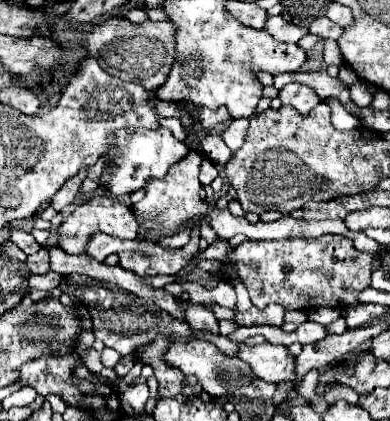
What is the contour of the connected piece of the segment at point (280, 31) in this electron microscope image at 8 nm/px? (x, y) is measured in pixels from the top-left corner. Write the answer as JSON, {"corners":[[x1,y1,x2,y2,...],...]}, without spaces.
{"corners":[[272,16,272,18,268,18,264,30,268,30,268,32,270,32,276,40,280,40,280,42,294,42,294,44,296,44,302,36,308,34,306,28,292,24,292,22,284,20,282,16]]}

